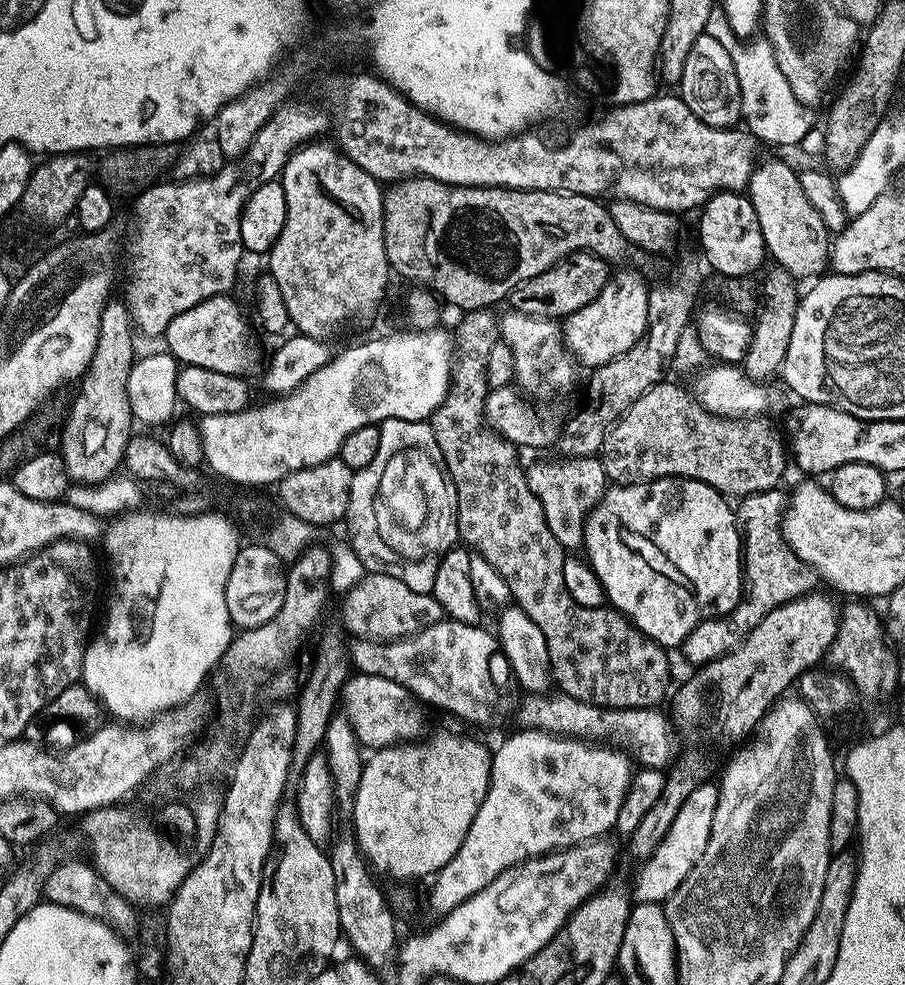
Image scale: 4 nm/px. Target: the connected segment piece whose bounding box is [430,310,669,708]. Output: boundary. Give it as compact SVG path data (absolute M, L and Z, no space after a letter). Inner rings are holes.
M481 310L479 312L465 312L459 318L460 325L454 328L454 342L456 345L456 359L452 373L452 385L448 388L448 394L442 406L438 406L438 410L434 410L434 414L430 417L430 431L434 434L436 445L440 451L440 459L444 461L444 467L448 469L448 477L452 479L452 485L456 491L456 525L460 531L459 539L473 553L480 555L494 566L494 570L505 579L506 586L509 587L509 594L514 601L515 607L521 608L523 612L530 618L534 618L534 623L538 625L538 630L542 630L542 634L546 637L546 648L550 650L550 666L552 667L552 679L555 687L561 693L574 697L576 700L581 700L584 703L596 704L607 708L650 708L659 705L659 700L664 696L664 687L668 684L668 656L669 653L660 644L649 640L637 630L637 628L628 621L624 615L617 612L611 606L589 606L587 604L579 604L574 602L574 598L570 598L570 594L566 590L566 582L564 581L564 562L566 559L566 549L558 542L558 538L554 538L554 534L550 534L550 526L546 526L546 514L542 514L542 502L538 502L538 498L534 494L534 490L530 490L528 485L528 474L525 465L520 465L521 454L518 448L511 441L504 439L496 431L492 431L485 423L484 419L484 403L487 400L489 386L486 382L486 357L490 354L490 349L496 345L496 341L500 339L500 325L498 323L497 313L492 310Z

